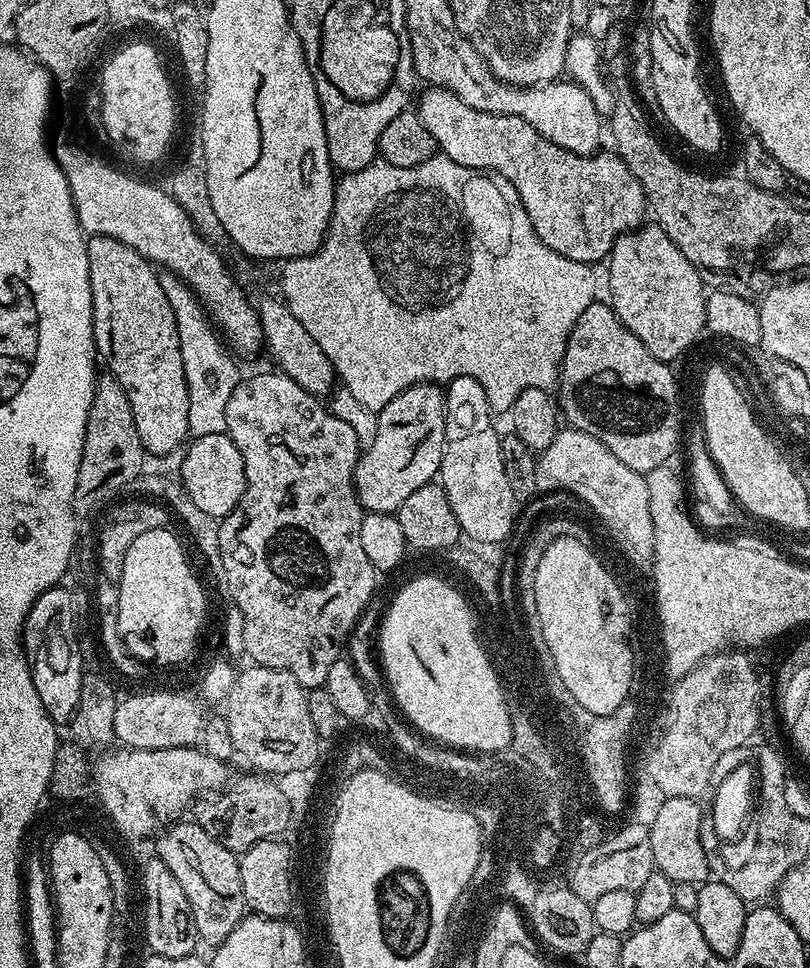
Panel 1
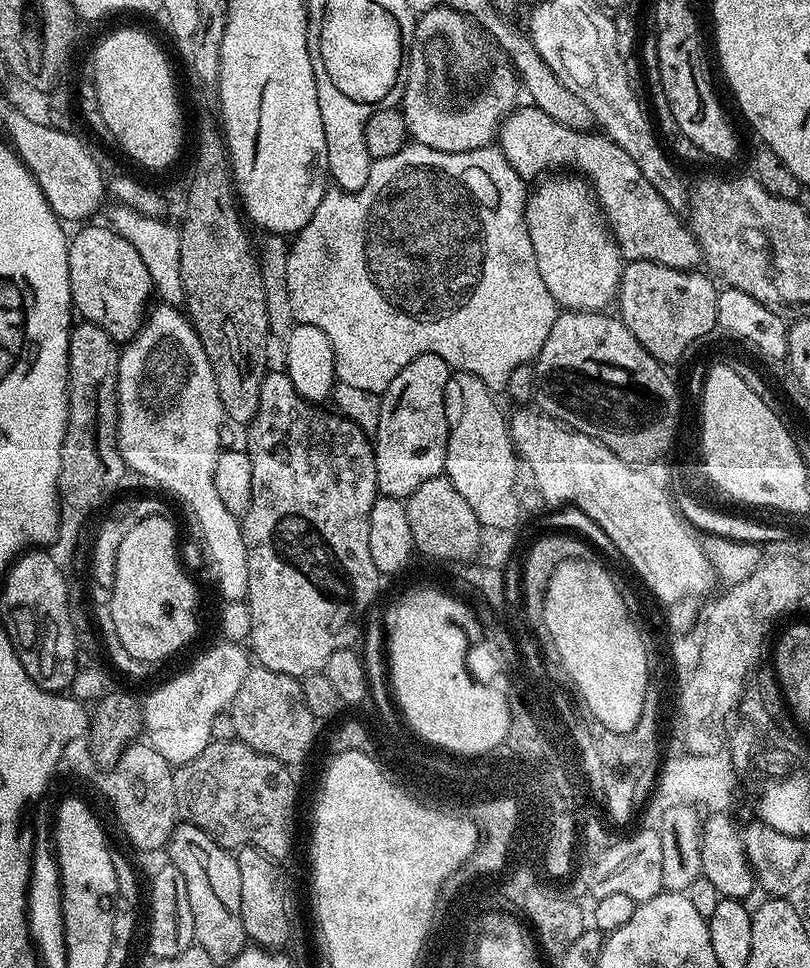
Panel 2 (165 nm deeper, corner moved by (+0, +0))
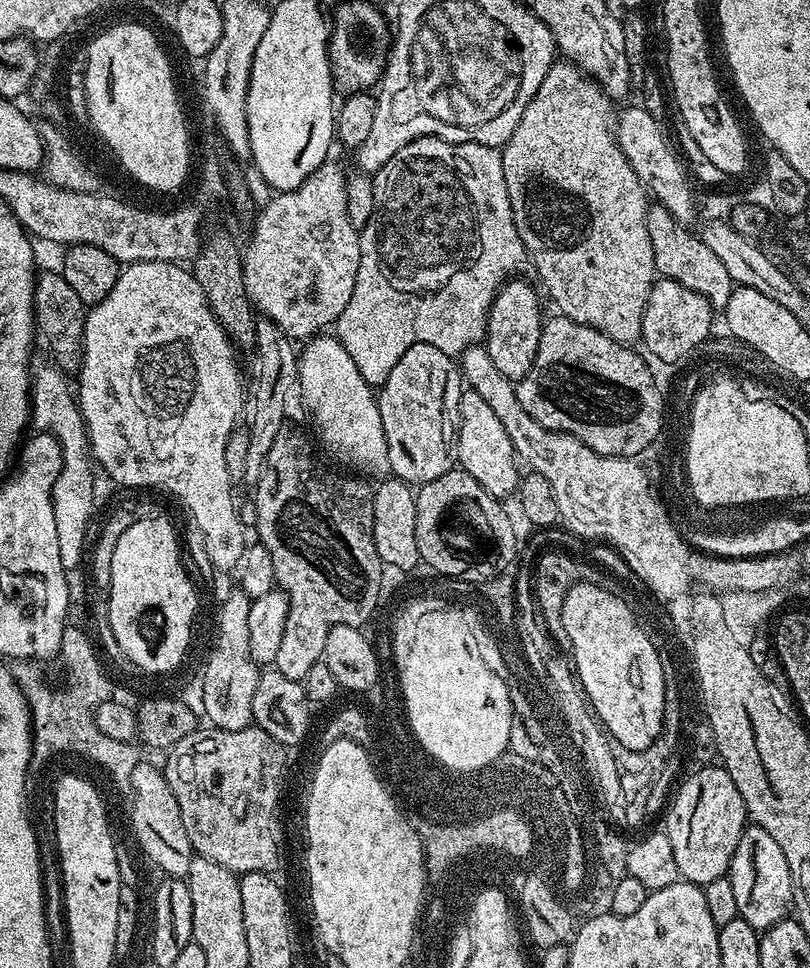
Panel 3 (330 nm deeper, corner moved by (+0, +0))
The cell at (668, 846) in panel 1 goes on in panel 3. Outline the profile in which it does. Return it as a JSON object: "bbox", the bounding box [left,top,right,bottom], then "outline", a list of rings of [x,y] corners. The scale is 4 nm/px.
{"bbox":[728,823,792,930],"outline":[[[754,823],[745,827],[738,848],[728,867],[728,881],[738,901],[739,919],[750,922],[750,926],[763,930],[774,926],[789,915],[792,907],[792,883],[790,866],[786,866],[786,854],[778,842]]]}

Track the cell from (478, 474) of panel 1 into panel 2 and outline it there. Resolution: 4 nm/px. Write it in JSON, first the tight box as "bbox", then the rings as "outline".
{"bbox":[444,372,522,530],"outline":[[[456,372],[452,380],[458,384],[464,397],[463,409],[460,420],[451,427],[448,435],[446,462],[444,463],[445,475],[454,483],[462,498],[470,505],[470,510],[478,518],[478,522],[484,528],[497,527],[506,530],[515,529],[516,523],[522,519],[522,513],[518,506],[518,498],[514,494],[514,474],[516,473],[516,461],[518,453],[512,447],[512,434],[506,412],[496,405],[493,389],[487,388],[477,376],[469,372]]]}

